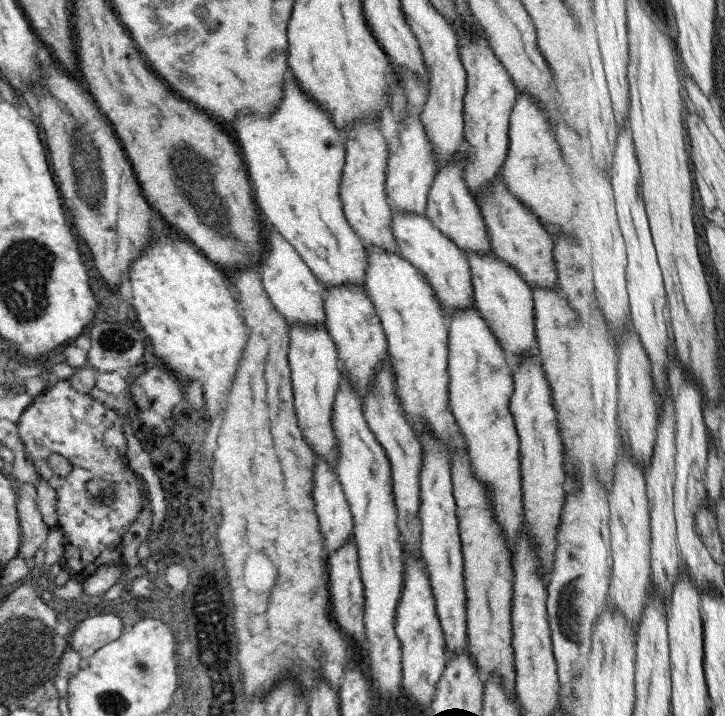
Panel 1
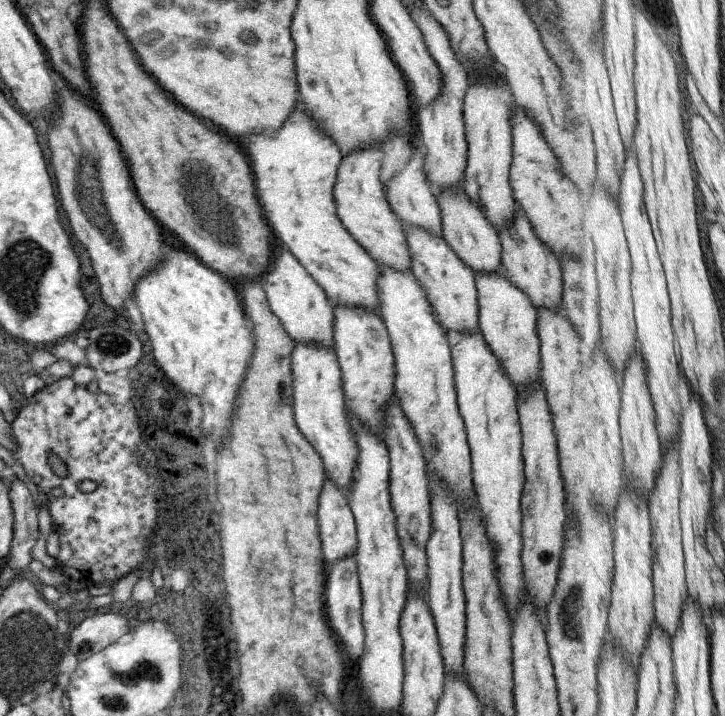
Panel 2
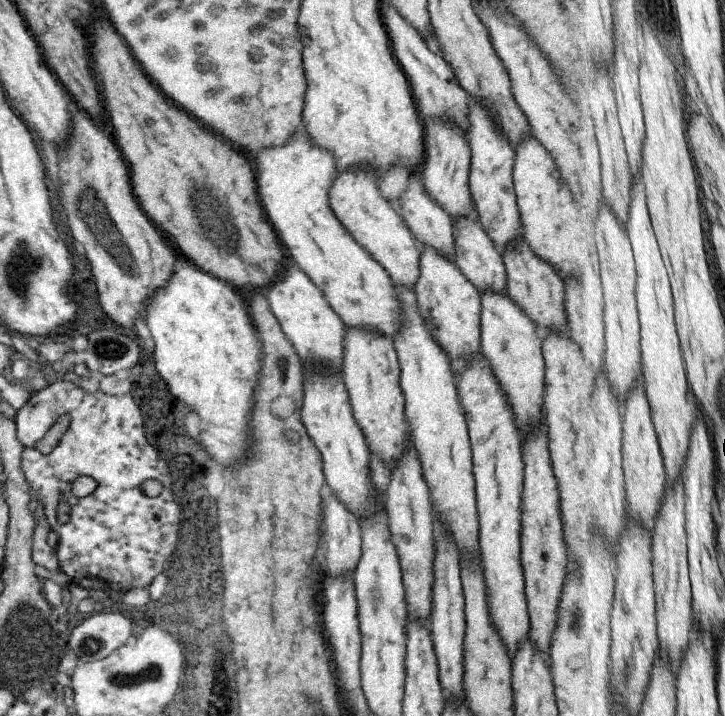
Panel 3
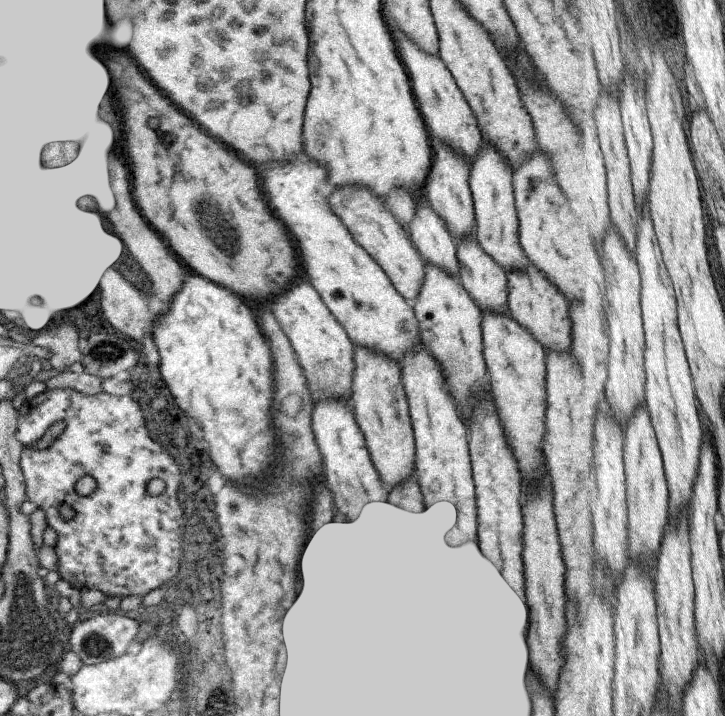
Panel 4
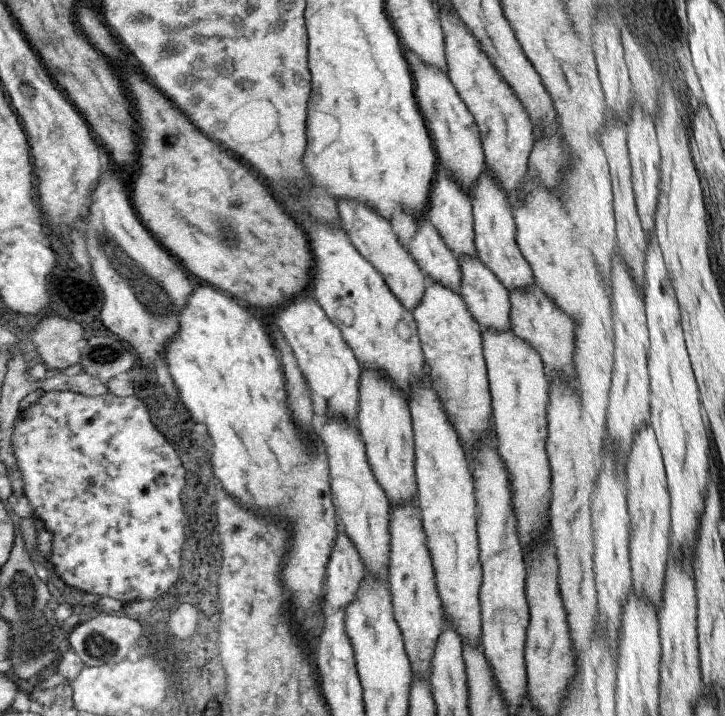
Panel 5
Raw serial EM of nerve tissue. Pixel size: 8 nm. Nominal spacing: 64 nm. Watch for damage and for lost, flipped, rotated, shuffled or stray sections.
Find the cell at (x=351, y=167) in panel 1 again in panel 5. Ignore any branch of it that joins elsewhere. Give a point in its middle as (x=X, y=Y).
(x=373, y=237)

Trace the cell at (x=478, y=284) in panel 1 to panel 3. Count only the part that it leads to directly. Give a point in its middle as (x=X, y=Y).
(x=514, y=351)

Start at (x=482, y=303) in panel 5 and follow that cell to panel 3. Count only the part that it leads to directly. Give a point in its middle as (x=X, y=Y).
(x=474, y=255)

